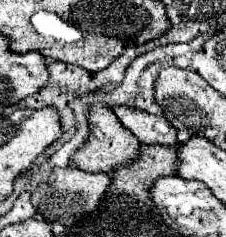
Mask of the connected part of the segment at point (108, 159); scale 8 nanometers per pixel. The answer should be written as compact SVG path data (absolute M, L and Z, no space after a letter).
M92 105L90 107L90 115L88 115L88 127L90 127L90 135L86 139L86 143L72 153L70 163L80 167L82 171L90 171L90 173L112 173L116 167L128 163L130 159L134 159L138 155L140 149L140 141L118 121L118 117L112 113L110 107L104 105Z

